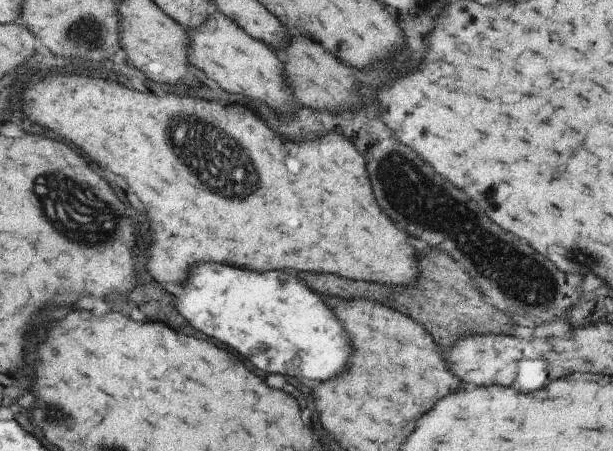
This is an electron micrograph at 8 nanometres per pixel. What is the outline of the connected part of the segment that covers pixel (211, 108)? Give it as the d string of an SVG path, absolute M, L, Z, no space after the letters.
M52 74L44 76L42 80L32 82L24 92L24 114L34 120L36 124L48 128L62 140L72 142L78 150L82 150L94 164L100 168L106 168L118 176L122 176L134 196L138 196L142 208L146 210L146 220L152 226L152 246L148 248L148 272L150 276L160 284L182 284L188 276L190 266L198 262L220 262L220 264L240 264L236 260L260 260L260 272L272 268L272 270L310 270L310 272L328 272L338 274L352 280L364 280L364 282L380 282L387 287L405 286L417 282L418 268L416 268L416 256L414 248L406 240L404 232L396 228L390 220L386 220L386 214L380 212L372 190L368 182L368 174L364 168L364 160L360 152L352 146L350 140L344 136L330 132L314 142L286 142L274 136L262 120L258 120L250 110L242 106L222 106L218 102L206 102L190 96L162 96L162 102L152 102L148 94L128 90L120 84L106 82L100 78L88 78L88 76L74 76L74 74Z

